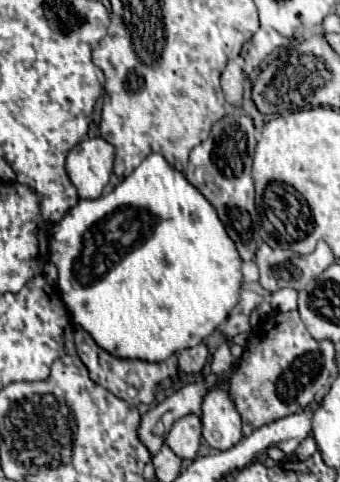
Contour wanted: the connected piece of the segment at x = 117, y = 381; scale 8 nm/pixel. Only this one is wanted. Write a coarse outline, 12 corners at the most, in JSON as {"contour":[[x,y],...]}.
{"contour":[[76,327],[92,381],[134,405],[152,403],[158,383],[178,373],[160,363],[118,359]]}

